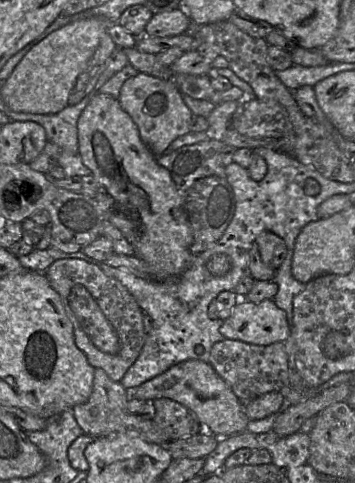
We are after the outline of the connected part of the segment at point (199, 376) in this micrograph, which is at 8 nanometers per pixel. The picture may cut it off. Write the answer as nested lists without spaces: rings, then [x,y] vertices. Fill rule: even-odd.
[[[187,360],[175,364],[164,373],[131,390],[130,396],[144,401],[169,398],[186,406],[196,415],[202,426],[218,438],[218,442],[220,438],[246,431],[250,421],[244,403],[214,368],[202,360]]]

